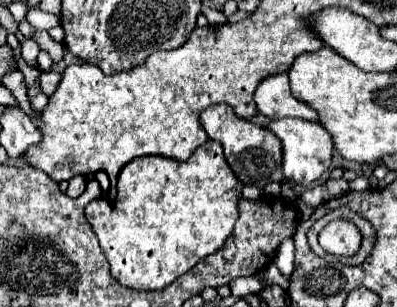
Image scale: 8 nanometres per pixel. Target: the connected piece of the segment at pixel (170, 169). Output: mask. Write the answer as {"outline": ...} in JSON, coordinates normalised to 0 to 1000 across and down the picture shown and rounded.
{"outline":[[[521,456],[466,528],[406,508],[340,515],[305,554],[290,664],[280,671],[264,645],[234,651],[214,671],[214,710],[244,762],[285,906],[305,932],[335,945],[411,945],[441,906],[481,879],[506,840],[562,801],[597,717],[597,645],[607,645],[607,593],[572,541],[557,469]]]}

